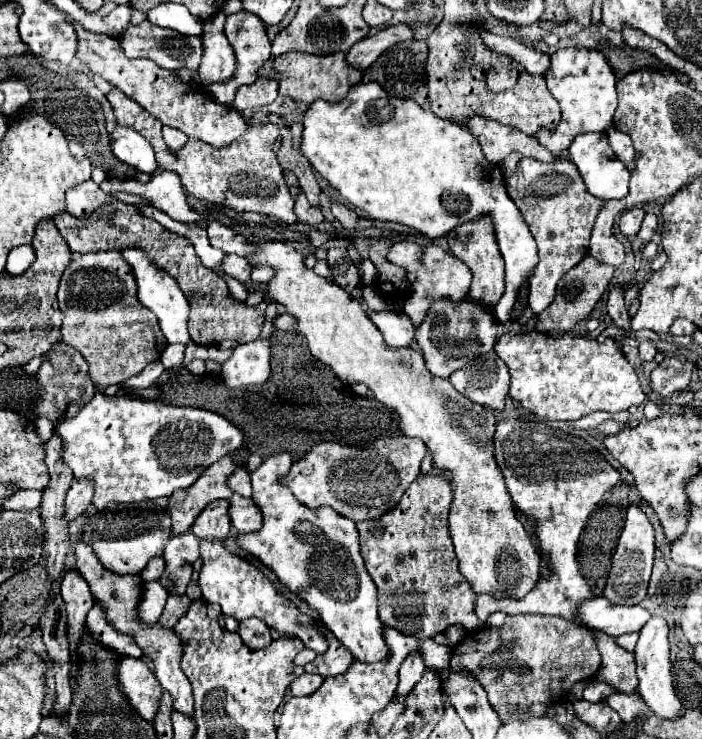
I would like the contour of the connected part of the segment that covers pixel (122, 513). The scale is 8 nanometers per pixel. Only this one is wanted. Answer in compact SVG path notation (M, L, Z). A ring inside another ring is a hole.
M144 499L138 503L110 505L106 511L96 511L84 521L80 537L84 543L90 543L90 547L94 547L94 553L106 569L118 575L128 575L140 573L150 559L164 553L164 547L172 537L172 525L166 507Z

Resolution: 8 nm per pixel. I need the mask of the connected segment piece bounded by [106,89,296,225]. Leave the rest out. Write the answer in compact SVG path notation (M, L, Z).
M114 89L106 95L114 109L114 117L118 125L126 125L136 129L144 139L154 147L158 169L172 171L180 177L184 189L200 201L210 201L216 205L226 205L236 213L254 211L260 215L274 217L286 225L296 223L296 215L292 211L292 195L284 181L284 169L276 161L274 141L280 135L280 129L274 123L266 125L248 125L248 131L238 137L234 143L214 149L198 139L188 139L186 145L178 151L170 151L162 139L162 123L154 119L146 109L142 109L136 101L122 95L122 91Z

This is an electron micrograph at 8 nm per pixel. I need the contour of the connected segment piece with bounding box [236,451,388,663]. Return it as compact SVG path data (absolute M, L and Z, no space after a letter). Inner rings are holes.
M290 453L268 455L252 473L252 501L262 509L262 527L254 533L238 533L238 545L260 559L276 573L280 583L304 599L332 635L364 663L386 659L382 621L378 619L378 597L364 559L360 555L356 523L336 513L332 507L310 509L280 483L290 471Z

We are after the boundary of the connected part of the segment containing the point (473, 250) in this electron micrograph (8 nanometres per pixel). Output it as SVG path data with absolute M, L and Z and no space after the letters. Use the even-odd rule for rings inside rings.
M480 219L478 223L466 223L466 225L456 227L448 235L448 245L450 245L450 253L462 259L462 263L466 263L474 275L474 285L470 287L468 299L472 303L482 303L488 311L494 311L496 303L500 301L504 293L504 263L498 251L498 243L494 243L490 219Z

